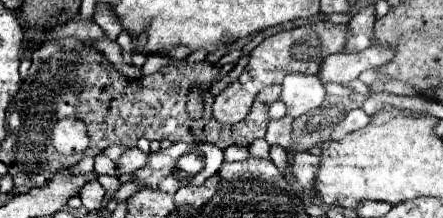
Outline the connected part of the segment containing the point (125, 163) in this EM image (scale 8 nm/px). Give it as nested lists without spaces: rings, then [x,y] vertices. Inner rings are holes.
[[[131,148],[119,158],[117,170],[119,170],[119,174],[133,174],[135,170],[139,170],[143,166],[143,162],[147,162],[147,158],[149,158],[149,154],[141,152],[139,148]]]

